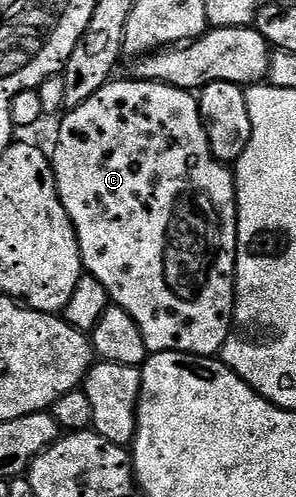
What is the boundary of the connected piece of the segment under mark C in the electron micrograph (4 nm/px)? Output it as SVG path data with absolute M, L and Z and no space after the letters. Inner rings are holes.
M126 78L112 79L101 90L97 90L97 94L93 94L93 98L89 98L81 106L70 109L66 113L67 117L59 124L59 137L55 140L55 156L50 157L51 167L55 170L55 189L59 191L61 202L65 206L65 210L69 214L69 218L75 227L77 234L77 242L81 250L81 258L83 259L83 267L86 275L97 278L97 282L101 282L101 286L105 286L105 290L109 294L111 304L114 307L125 310L129 314L129 318L133 318L133 322L137 322L137 326L141 330L141 334L145 338L145 346L148 353L156 352L189 352L197 356L214 357L216 354L222 353L223 343L227 341L228 336L233 332L233 317L235 314L235 255L237 254L237 210L235 209L235 178L232 169L228 165L222 164L220 160L215 159L215 155L209 150L209 138L205 138L205 126L201 122L201 114L199 113L199 101L188 89L174 88L168 84L154 84L153 82L145 82L144 80L128 80Z

